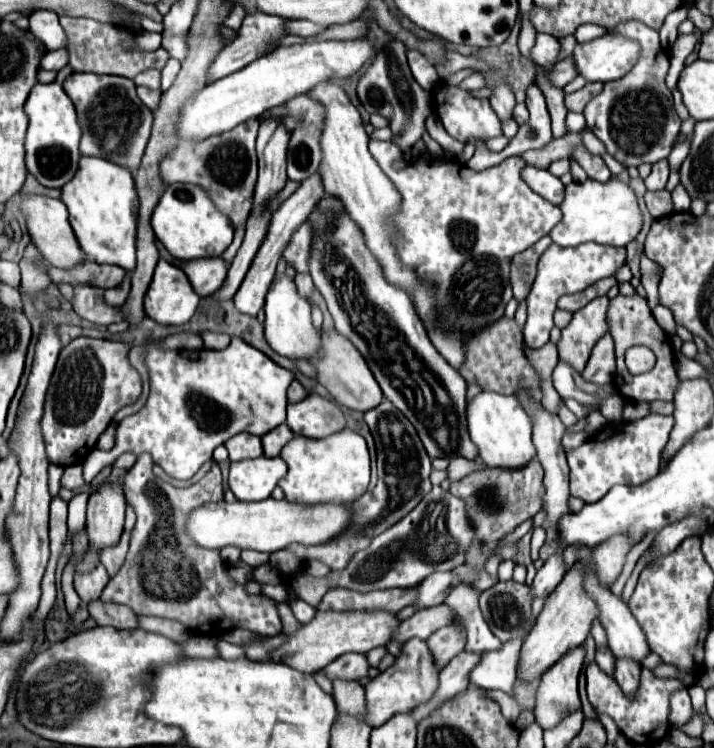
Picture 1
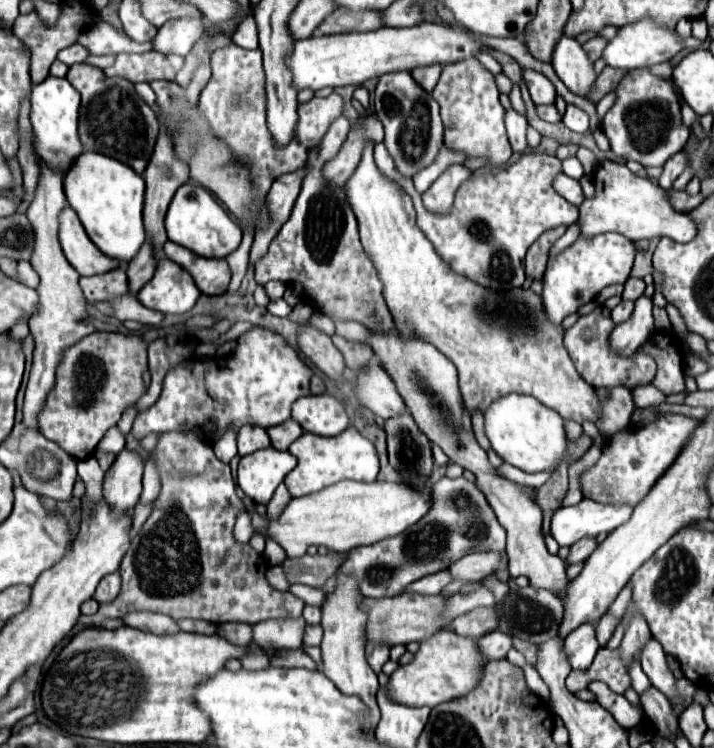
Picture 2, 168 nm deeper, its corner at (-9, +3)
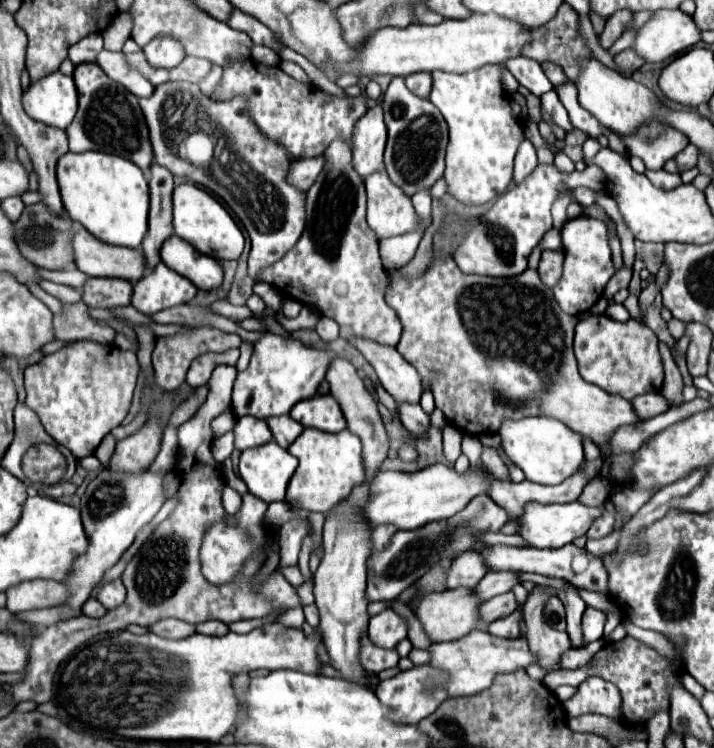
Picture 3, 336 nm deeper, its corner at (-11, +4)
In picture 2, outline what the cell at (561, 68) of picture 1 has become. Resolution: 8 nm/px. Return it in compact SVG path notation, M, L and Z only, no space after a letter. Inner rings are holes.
M594 36L594 38L592 38L592 40L588 40L582 48L584 48L584 52L588 54L590 62L596 62L596 60L602 56L604 46L606 46L606 40L604 40L604 38L600 38L600 36Z

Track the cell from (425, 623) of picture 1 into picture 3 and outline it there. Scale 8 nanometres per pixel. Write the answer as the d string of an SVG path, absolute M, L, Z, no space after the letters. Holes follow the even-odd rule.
M488 571L484 579L476 585L478 595L488 601L494 595L510 591L514 585L520 583L520 575L516 571Z

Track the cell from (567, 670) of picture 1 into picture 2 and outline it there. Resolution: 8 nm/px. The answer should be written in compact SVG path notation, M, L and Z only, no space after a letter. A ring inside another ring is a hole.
M592 624L578 626L578 630L570 632L566 642L564 642L564 654L572 670L588 670L592 664L596 652L598 652L598 642L596 642L596 632Z

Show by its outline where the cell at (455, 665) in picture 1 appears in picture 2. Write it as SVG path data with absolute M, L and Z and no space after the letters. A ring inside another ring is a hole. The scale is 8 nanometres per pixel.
M494 630L494 632L490 632L490 634L486 634L486 636L482 636L478 640L478 652L480 652L482 660L484 660L482 664L486 664L486 662L490 662L494 658L496 660L504 658L510 648L512 648L512 638L508 634L504 634L504 632L500 632L500 630Z

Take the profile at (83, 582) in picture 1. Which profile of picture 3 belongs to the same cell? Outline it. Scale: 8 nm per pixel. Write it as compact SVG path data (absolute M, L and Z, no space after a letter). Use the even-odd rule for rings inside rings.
M114 579L110 583L106 583L100 593L98 593L98 601L106 607L106 609L114 609L118 605L122 605L126 599L126 589L122 579Z

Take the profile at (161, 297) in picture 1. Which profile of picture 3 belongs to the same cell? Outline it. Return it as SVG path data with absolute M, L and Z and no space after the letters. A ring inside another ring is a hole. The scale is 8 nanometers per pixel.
M160 263L156 269L152 269L152 273L134 283L132 307L144 315L154 315L162 309L188 303L194 295L196 287L186 277Z

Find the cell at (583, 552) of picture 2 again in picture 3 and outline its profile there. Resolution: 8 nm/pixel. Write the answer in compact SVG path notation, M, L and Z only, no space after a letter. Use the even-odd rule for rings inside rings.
M604 509L604 517L598 517L592 523L592 527L588 529L588 537L590 539L598 539L598 537L608 535L612 529L614 529L614 513L608 511L608 509Z

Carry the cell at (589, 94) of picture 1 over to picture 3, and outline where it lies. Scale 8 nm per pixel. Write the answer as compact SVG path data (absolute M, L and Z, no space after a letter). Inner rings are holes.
M632 49L620 51L620 53L614 57L614 61L616 61L616 65L624 71L626 77L630 77L638 67L644 65L644 61L642 61L640 57L636 57L636 51L632 51Z

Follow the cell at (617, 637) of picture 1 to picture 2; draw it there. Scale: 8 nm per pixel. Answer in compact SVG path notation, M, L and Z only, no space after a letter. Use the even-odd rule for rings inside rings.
M650 638L646 642L646 646L642 646L642 650L640 650L640 662L642 662L642 670L650 678L652 686L656 686L672 702L676 702L678 700L678 692L674 690L674 680L676 678L668 670L666 654L662 650L662 644L656 642L654 638Z

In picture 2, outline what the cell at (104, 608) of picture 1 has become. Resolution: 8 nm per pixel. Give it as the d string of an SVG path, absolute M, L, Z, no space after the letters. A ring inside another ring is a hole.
M130 612L122 616L122 622L132 628L142 628L154 634L176 634L178 626L170 616L156 614L156 612Z

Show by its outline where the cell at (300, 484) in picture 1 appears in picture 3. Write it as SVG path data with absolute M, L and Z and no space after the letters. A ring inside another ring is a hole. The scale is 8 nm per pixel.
M308 427L288 447L288 451L300 461L286 491L286 503L290 503L292 509L320 511L326 515L334 505L338 505L350 495L354 485L364 481L362 443L348 429L334 435L334 433L324 433Z

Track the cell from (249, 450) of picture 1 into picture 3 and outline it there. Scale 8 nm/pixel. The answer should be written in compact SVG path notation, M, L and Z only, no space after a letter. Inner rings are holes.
M240 417L234 427L234 445L236 449L244 451L250 447L258 447L272 441L272 433L266 425L266 421L260 421L256 417Z

